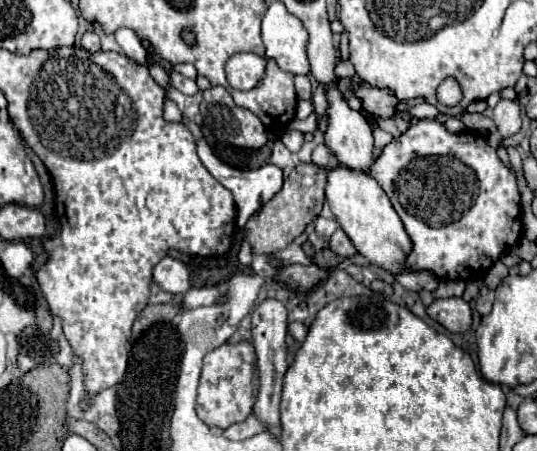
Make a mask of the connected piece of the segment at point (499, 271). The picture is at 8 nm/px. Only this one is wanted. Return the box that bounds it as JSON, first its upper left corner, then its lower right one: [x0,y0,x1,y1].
[484,261,508,289]

